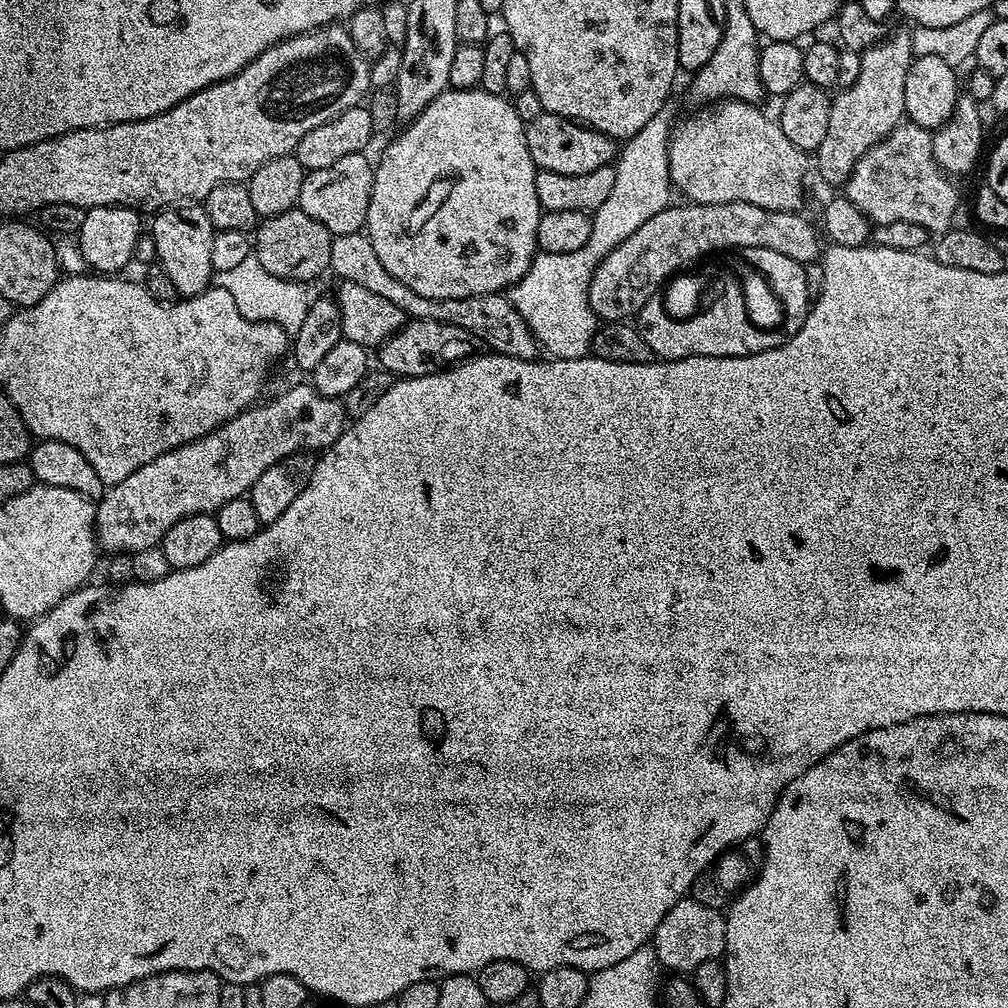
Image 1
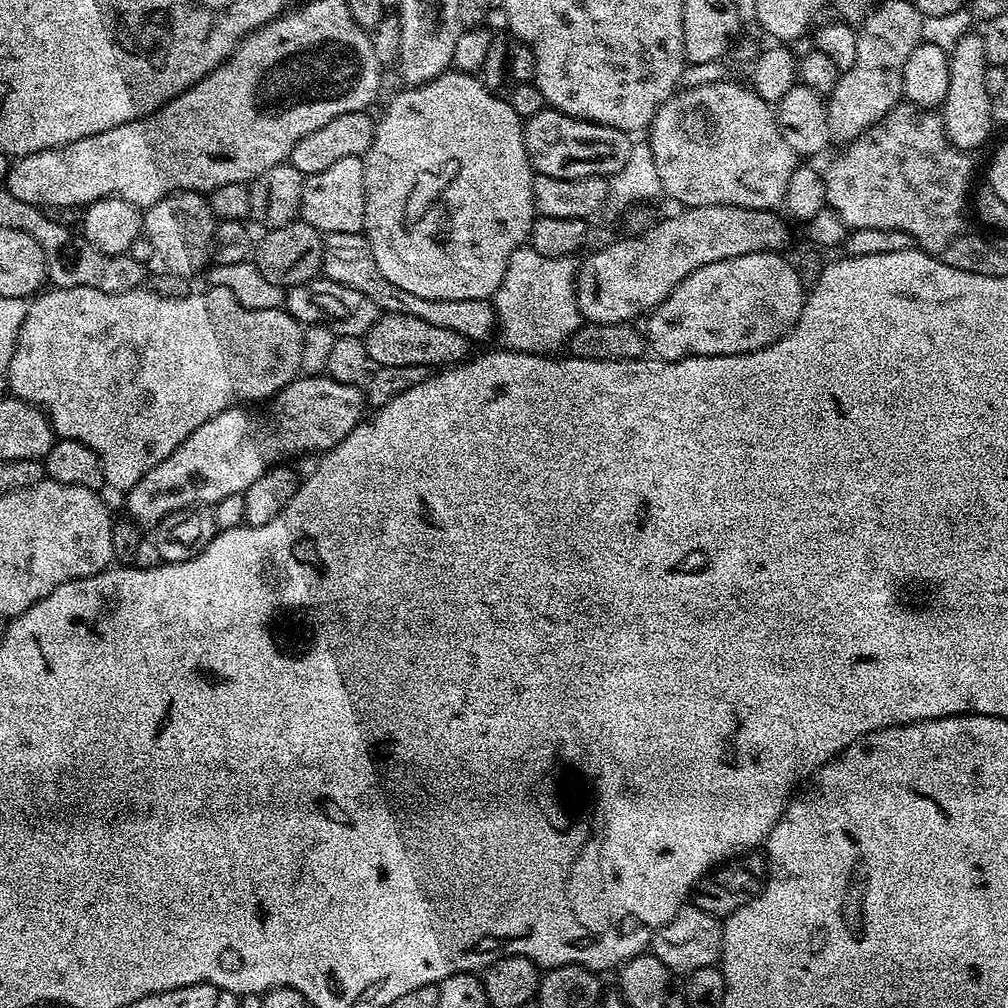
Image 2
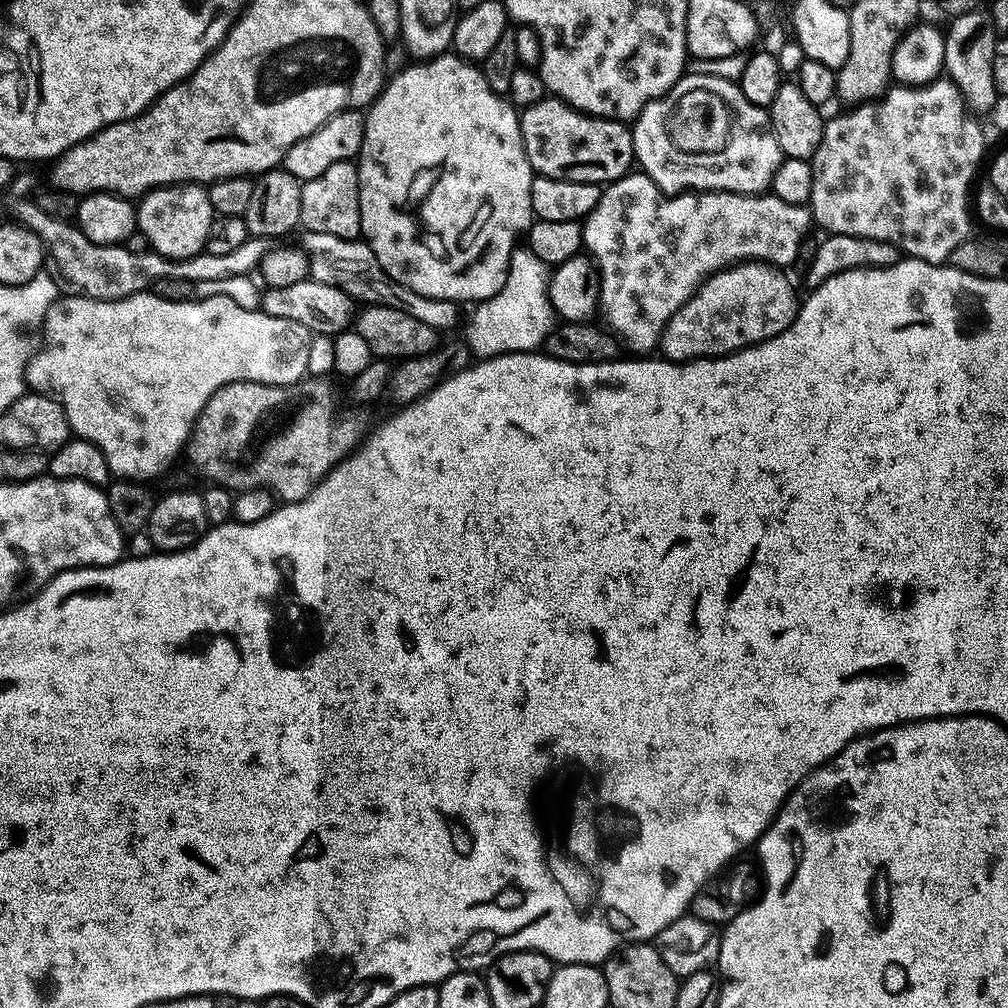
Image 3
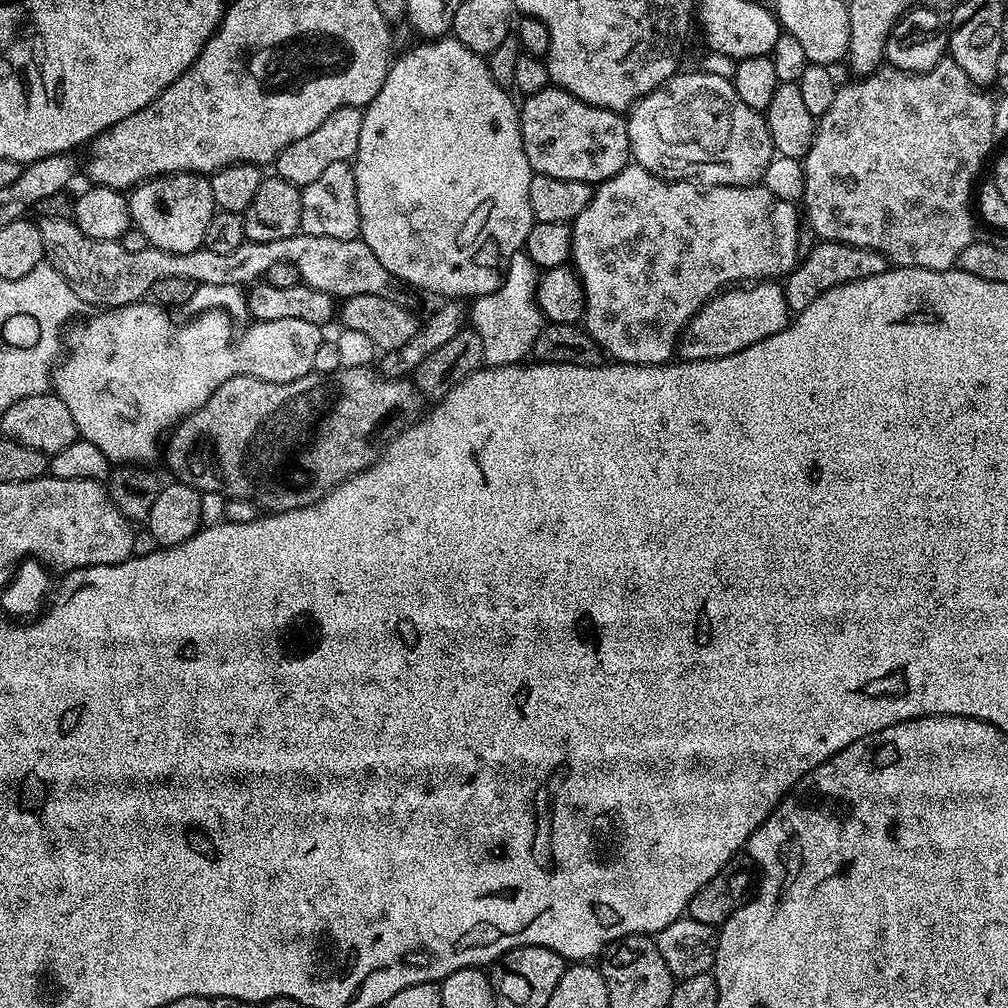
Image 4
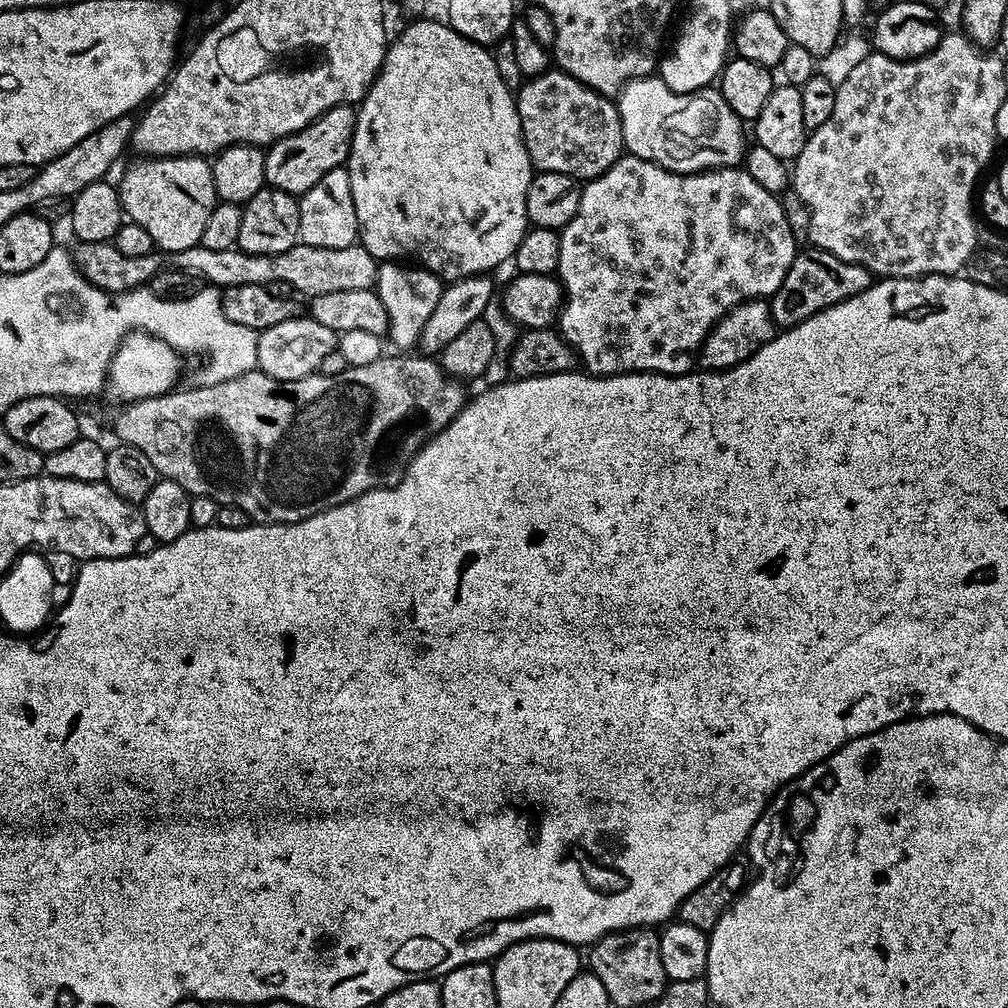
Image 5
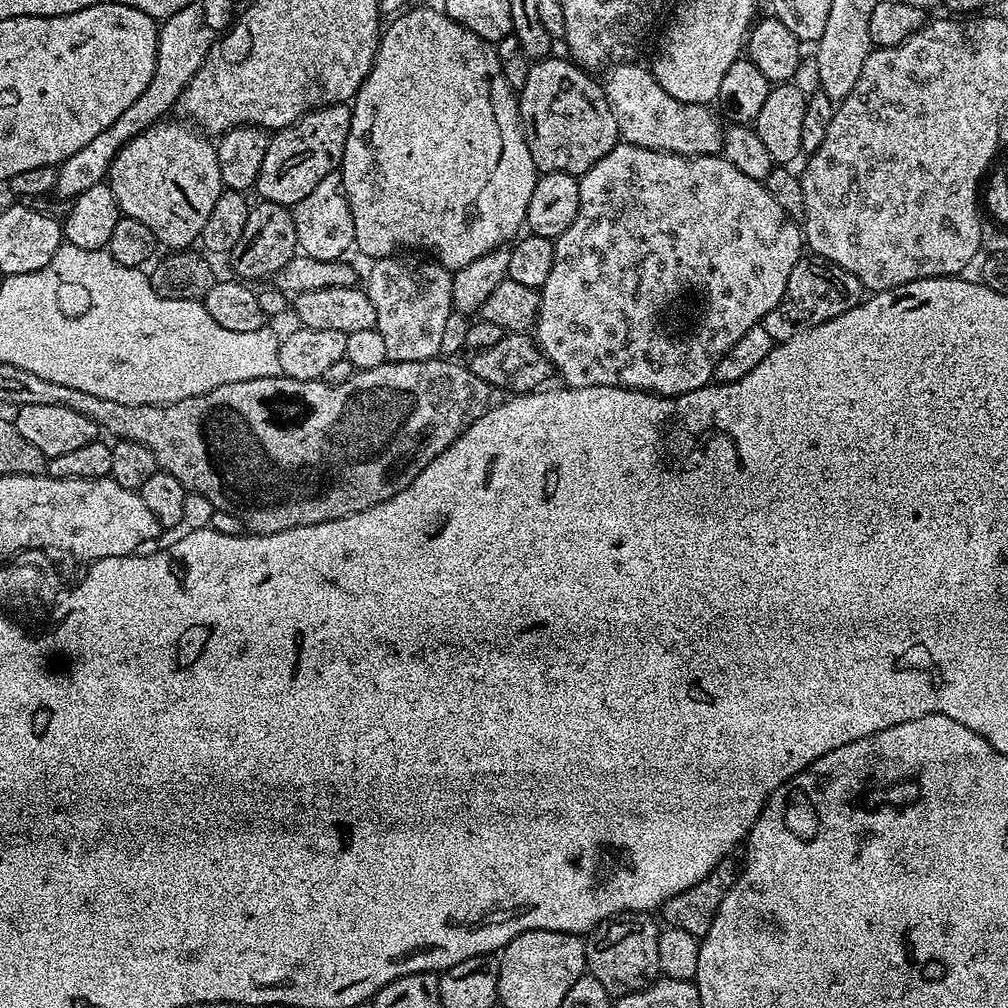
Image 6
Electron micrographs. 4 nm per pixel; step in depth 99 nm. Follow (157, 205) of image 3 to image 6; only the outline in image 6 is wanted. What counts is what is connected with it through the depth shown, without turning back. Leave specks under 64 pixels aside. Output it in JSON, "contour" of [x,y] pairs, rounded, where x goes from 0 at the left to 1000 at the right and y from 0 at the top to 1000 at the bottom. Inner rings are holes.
{"contour":[[[167,122],[152,123],[121,145],[105,179],[124,215],[147,224],[156,239],[164,242],[164,247],[183,248],[197,239],[200,224],[204,224],[204,216],[208,216],[208,208],[216,200],[220,184],[213,142],[186,122]]]}

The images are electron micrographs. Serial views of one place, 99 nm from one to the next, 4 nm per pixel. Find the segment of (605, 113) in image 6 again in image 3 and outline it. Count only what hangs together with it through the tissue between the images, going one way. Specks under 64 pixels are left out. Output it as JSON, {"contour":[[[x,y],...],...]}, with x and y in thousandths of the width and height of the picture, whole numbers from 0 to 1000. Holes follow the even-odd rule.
{"contour":[[[541,97],[515,112],[518,145],[529,172],[562,181],[581,181],[602,185],[623,174],[631,150],[627,128],[618,119],[583,115],[560,99]]]}

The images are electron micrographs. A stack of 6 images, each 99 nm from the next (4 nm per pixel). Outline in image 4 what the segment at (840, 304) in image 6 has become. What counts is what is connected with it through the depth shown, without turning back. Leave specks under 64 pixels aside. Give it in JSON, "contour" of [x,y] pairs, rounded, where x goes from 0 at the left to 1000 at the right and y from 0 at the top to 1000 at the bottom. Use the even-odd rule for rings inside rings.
{"contour":[[[813,239],[806,250],[795,257],[779,275],[776,285],[783,309],[795,310],[819,288],[841,282],[843,279],[870,274],[875,270],[880,270],[882,265],[881,258],[870,249],[859,248],[857,245],[843,245],[839,241]]]}

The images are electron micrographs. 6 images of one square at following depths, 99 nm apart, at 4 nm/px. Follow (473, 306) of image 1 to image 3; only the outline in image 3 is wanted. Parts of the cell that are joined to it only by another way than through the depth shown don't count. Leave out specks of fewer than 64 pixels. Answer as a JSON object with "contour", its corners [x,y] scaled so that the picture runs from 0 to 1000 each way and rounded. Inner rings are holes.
{"contour":[[[302,230],[300,245],[309,257],[309,277],[315,280],[323,280],[323,284],[331,284],[339,288],[350,299],[364,304],[387,304],[398,306],[407,312],[407,315],[415,315],[415,319],[423,319],[434,331],[444,329],[456,317],[457,303],[451,298],[442,296],[423,296],[411,288],[399,285],[391,280],[375,264],[375,256],[371,256],[371,248],[362,242],[360,237],[344,238],[343,236],[331,236],[331,232],[315,232],[314,230]]]}

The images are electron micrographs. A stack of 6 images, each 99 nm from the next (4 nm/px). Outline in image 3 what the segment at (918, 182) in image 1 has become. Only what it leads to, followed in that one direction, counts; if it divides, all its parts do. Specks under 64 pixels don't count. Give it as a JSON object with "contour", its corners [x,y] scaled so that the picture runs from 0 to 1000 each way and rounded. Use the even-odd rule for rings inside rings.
{"contour":[[[939,77],[925,80],[924,83],[916,83],[913,87],[900,85],[885,85],[877,92],[876,96],[868,101],[862,101],[837,109],[834,115],[822,118],[817,125],[815,141],[812,141],[812,149],[804,160],[807,173],[807,187],[804,197],[806,216],[809,225],[818,226],[817,230],[827,233],[851,233],[852,236],[871,237],[873,240],[883,240],[891,244],[898,255],[907,258],[918,258],[924,262],[937,262],[940,253],[954,239],[961,237],[960,210],[962,214],[962,188],[965,186],[964,174],[976,155],[976,131],[972,123],[958,108],[956,98],[946,81]]]}

